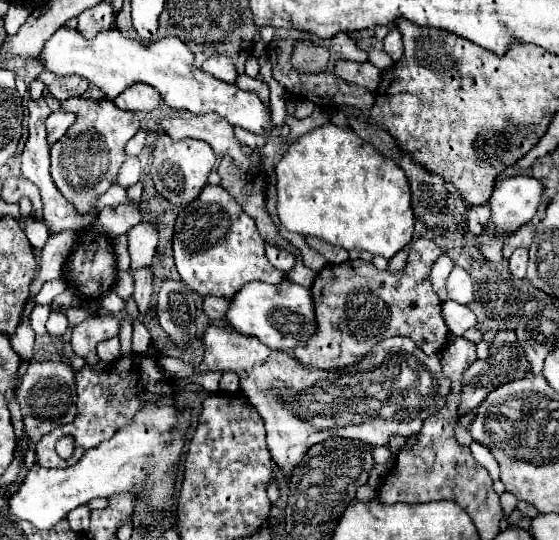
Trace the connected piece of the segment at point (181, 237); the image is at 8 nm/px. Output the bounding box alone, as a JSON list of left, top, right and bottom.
[174,184,286,298]

